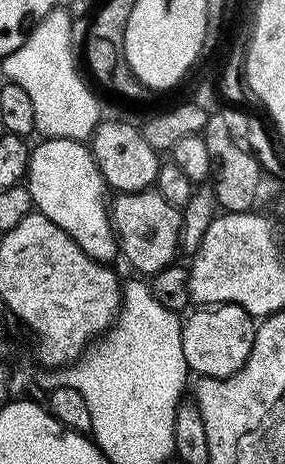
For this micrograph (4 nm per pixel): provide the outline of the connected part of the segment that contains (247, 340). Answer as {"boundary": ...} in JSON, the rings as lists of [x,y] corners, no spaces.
{"boundary":[[[214,305],[198,308],[196,311],[198,313],[190,312],[184,318],[181,327],[183,359],[194,374],[202,377],[235,375],[235,371],[239,371],[243,363],[247,363],[247,355],[251,355],[251,347],[257,334],[255,319],[238,305]]]}

